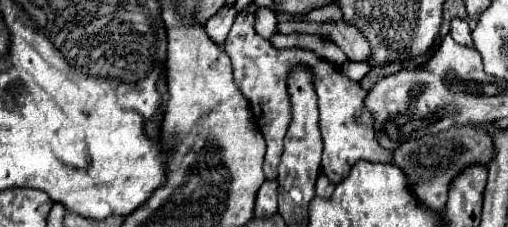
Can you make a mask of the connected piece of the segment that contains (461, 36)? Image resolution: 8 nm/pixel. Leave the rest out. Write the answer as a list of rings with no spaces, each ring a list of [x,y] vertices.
[[[454,18],[452,24],[450,24],[450,36],[454,38],[454,42],[462,44],[462,46],[472,46],[472,38],[470,38],[470,28],[466,24],[466,20],[460,20],[460,18]]]

